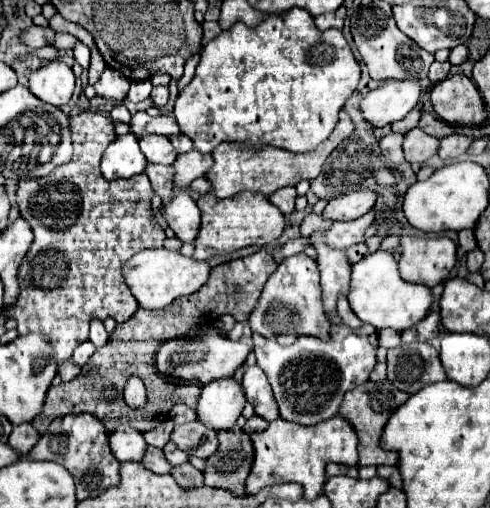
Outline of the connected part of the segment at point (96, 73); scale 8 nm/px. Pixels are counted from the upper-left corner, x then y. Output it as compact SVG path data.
M102 56L91 57L90 65L88 68L88 84L94 85L98 81L101 73L103 73L106 67L106 63L103 60Z

